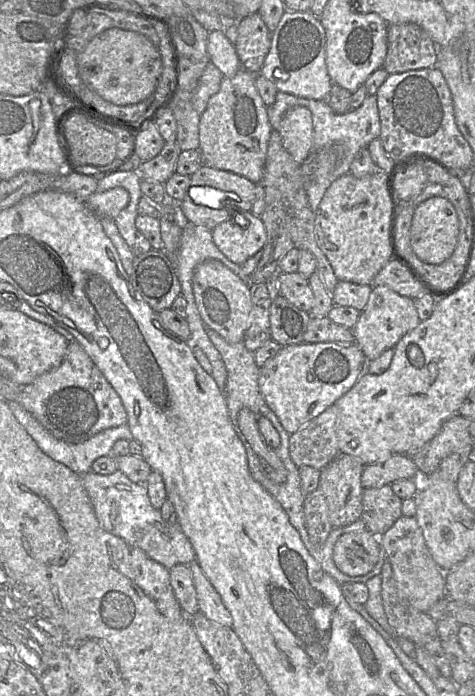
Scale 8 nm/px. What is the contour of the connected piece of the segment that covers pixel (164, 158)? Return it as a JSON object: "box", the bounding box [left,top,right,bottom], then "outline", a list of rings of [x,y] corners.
{"box":[138,141,181,184],"outline":[[[176,141],[165,142],[162,150],[154,158],[141,163],[138,173],[141,179],[157,181],[162,184],[174,174],[176,161],[181,150]]]}

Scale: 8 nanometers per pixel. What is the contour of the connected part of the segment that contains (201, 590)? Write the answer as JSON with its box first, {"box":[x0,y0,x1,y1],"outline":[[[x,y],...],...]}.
{"box":[188,560,233,627],"outline":[[[195,560],[188,566],[192,573],[196,590],[199,613],[221,626],[232,627],[233,620],[230,613],[225,608],[220,595],[203,573],[198,562]]]}

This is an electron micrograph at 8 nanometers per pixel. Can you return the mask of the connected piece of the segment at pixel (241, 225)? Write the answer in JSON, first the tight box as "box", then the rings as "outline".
{"box":[212,211,266,265],"outline":[[[235,211],[231,219],[212,229],[219,250],[232,262],[241,265],[264,248],[266,228],[261,217],[251,211]]]}

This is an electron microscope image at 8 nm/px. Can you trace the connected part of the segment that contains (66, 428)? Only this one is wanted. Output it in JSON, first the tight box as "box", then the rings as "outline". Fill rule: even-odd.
{"box":[17,341,127,443],"outline":[[[77,341],[68,343],[61,364],[21,388],[17,402],[54,437],[82,443],[99,432],[127,423],[120,396]]]}

